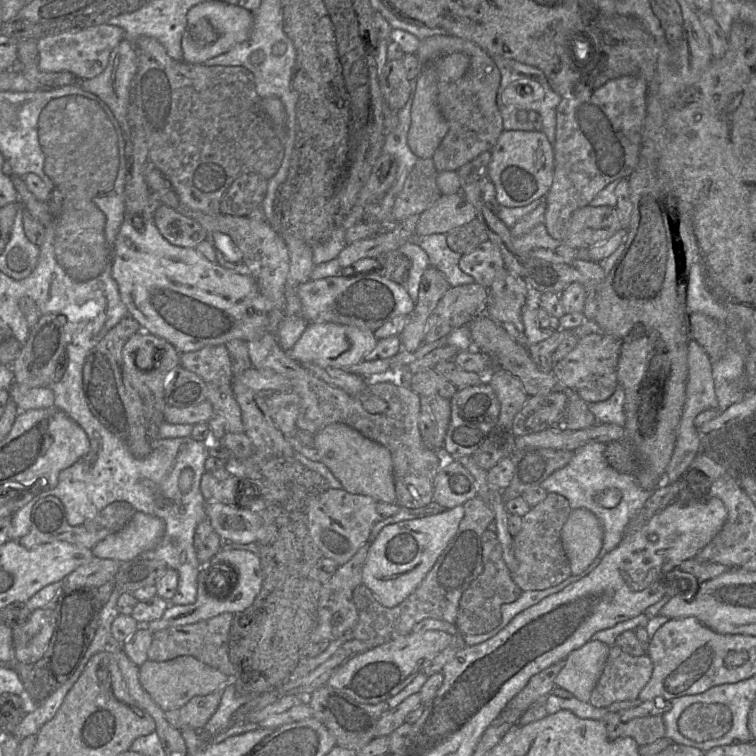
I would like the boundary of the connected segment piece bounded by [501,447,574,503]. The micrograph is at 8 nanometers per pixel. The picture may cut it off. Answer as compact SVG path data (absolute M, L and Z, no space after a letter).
M531 447L514 450L511 459L514 465L509 485L501 491L504 503L522 497L527 490L540 484L555 471L565 467L574 451Z

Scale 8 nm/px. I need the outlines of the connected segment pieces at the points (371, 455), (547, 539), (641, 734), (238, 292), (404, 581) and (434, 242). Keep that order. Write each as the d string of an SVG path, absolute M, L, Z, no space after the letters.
M333 423L315 435L315 448L343 488L352 494L366 495L378 502L395 503L393 462L390 451L343 423Z
M548 493L544 500L531 507L522 517L521 529L513 537L514 555L518 568L511 575L513 582L522 592L545 590L560 584L571 576L568 559L560 539L561 529L571 511L564 497Z
M647 716L631 719L627 722L608 723L606 728L609 739L630 737L636 741L639 747L652 744L665 737L662 716Z
M134 217L133 219L125 218L112 249L111 275L118 285L120 298L127 307L128 316L132 317L140 324L142 331L168 341L180 354L194 352L207 346L225 345L227 342L234 339L251 341L258 339L264 333L275 333L285 316L284 309L281 308L280 305L271 302L260 292L254 278L224 268L217 262L210 262L203 255L198 253L195 248L184 248L172 245L161 235L153 217L145 219L144 223L141 217Z
M456 506L442 513L402 521L386 526L372 543L362 571L362 584L367 586L379 603L387 608L393 608L403 602L422 582L435 564L437 558L448 542L457 532L464 516L464 507Z
M437 233L427 236L414 234L411 241L426 252L429 264L443 273L450 287L474 283L474 279L459 268L461 254L448 247L446 234Z

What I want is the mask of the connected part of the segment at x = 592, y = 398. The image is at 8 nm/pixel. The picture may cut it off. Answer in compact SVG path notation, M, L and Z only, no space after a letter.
M597 333L578 338L575 347L553 363L550 373L564 387L573 390L587 404L607 400L618 386L615 375L613 343Z

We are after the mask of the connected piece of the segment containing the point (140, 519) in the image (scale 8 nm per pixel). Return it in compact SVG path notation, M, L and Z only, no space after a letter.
M136 512L119 532L107 536L92 549L95 558L130 562L155 548L164 535L164 522L155 516Z

